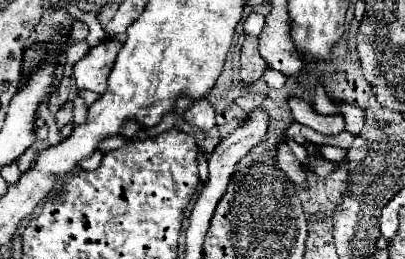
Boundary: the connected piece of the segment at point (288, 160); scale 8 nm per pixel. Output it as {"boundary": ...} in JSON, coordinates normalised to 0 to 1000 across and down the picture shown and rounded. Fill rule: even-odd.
{"boundary":[[[689,560],[689,598],[684,598],[684,645],[699,653],[719,699],[738,707],[748,730],[758,730],[758,699],[753,699],[753,660],[743,645],[743,629],[733,622],[733,606],[723,598],[723,583],[714,575],[714,560]]]}

